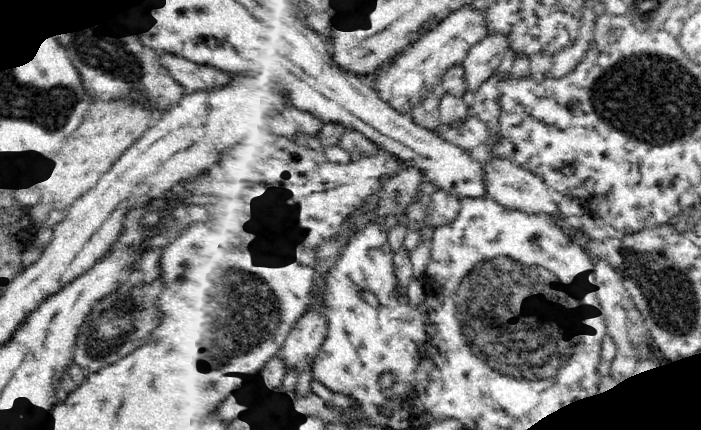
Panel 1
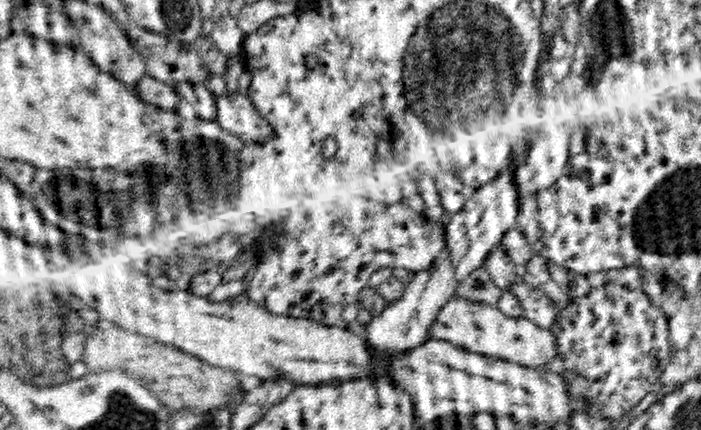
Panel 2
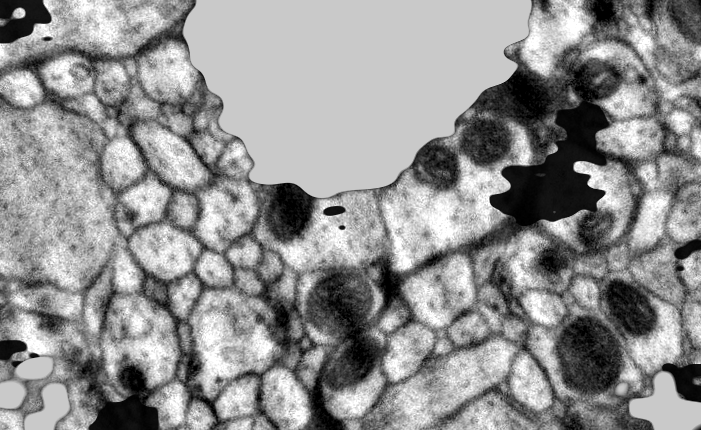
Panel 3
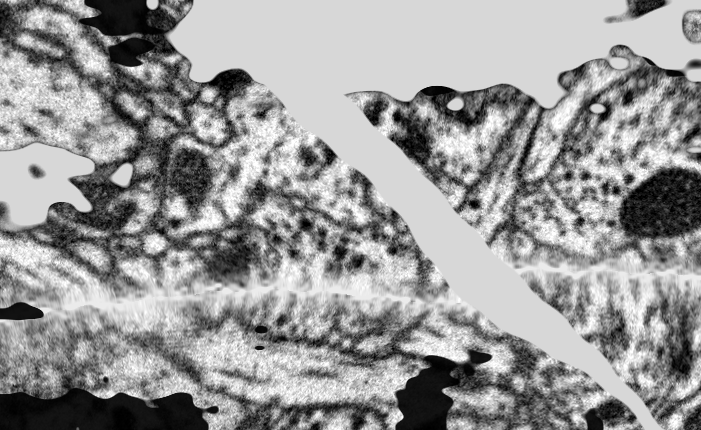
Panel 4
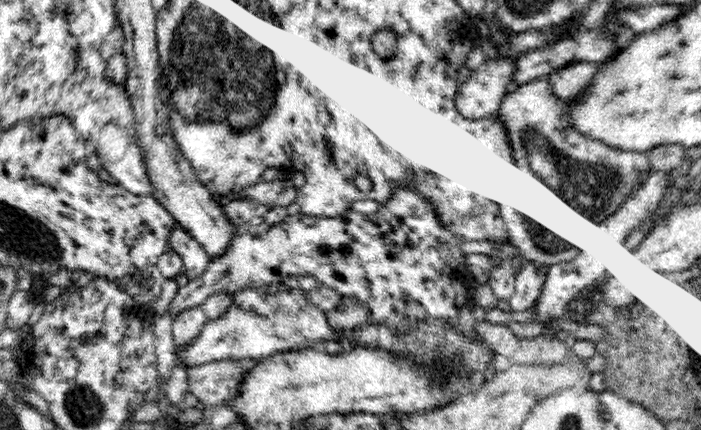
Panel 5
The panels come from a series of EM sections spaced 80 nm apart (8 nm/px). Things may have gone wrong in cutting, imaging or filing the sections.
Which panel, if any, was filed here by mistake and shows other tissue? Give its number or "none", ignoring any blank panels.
3

